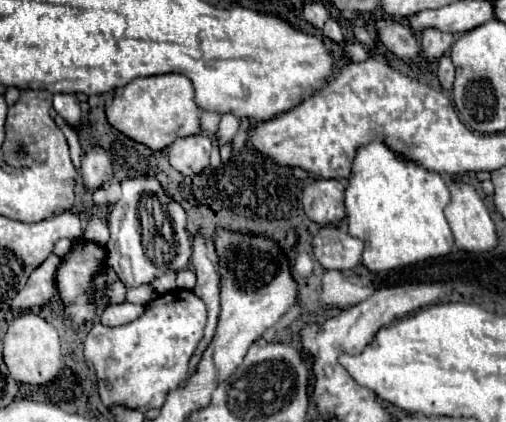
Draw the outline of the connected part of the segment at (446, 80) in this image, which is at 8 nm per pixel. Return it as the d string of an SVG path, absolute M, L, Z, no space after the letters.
M443 56L439 60L439 70L437 70L437 76L439 76L439 82L443 88L451 88L453 86L453 78L455 78L455 68L453 68L453 62L449 56Z

